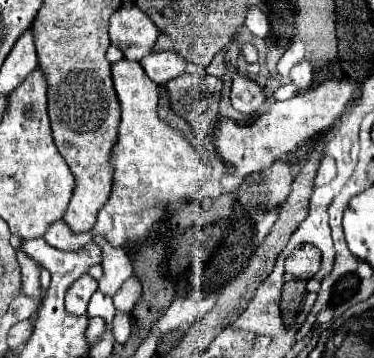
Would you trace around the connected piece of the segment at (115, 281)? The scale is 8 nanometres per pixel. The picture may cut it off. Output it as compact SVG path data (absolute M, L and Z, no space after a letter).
M97 237L95 243L103 249L101 267L105 271L105 275L99 279L99 291L113 297L117 289L123 285L123 281L133 275L133 265L131 265L129 255L123 249L115 249L107 245L101 237Z

